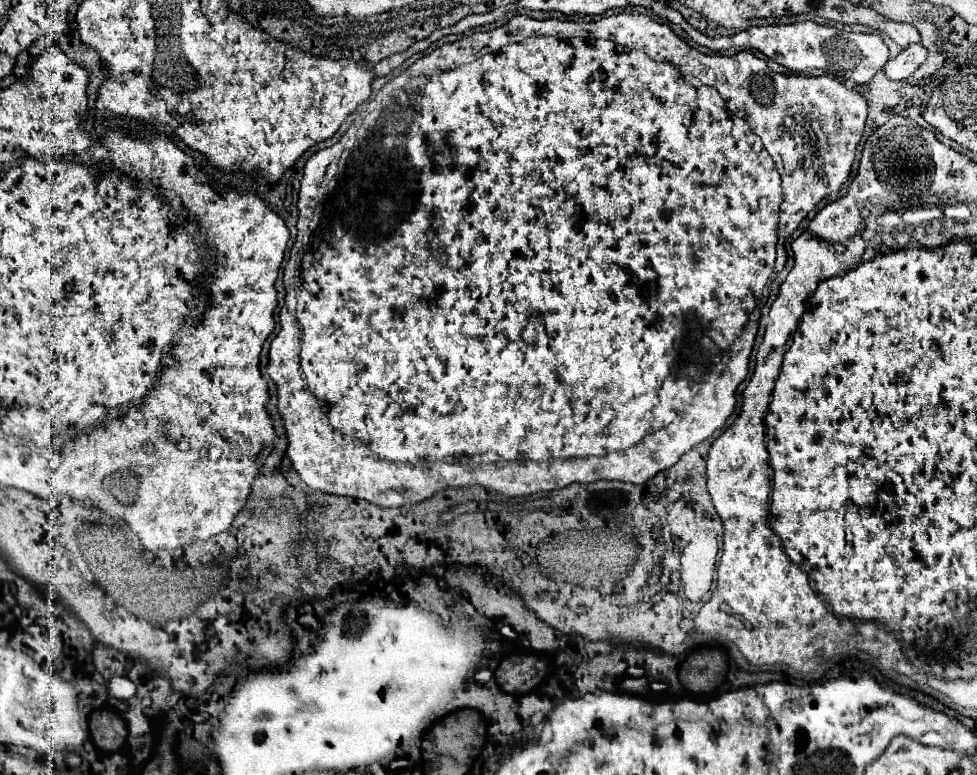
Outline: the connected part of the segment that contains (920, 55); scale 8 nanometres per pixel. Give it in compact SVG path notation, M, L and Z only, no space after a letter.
M910 44L896 58L886 62L884 74L890 80L906 80L924 60L926 60L926 48L920 44Z

